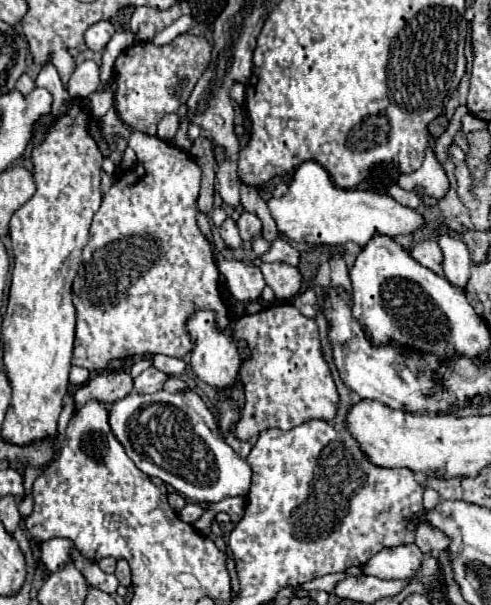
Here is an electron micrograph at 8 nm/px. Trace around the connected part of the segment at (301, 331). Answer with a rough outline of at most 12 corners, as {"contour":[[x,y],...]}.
{"contour":[[293,304],[245,314],[239,440],[335,418],[317,324]]}

